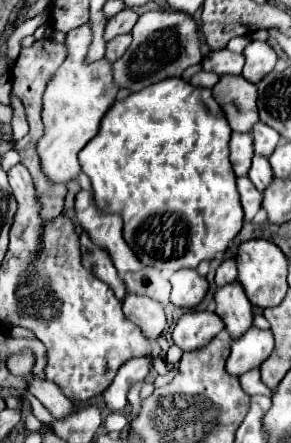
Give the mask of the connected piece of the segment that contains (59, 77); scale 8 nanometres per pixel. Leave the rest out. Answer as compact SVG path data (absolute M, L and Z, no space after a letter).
M90 23L76 27L66 35L66 45L70 53L66 61L48 79L48 85L44 91L42 119L44 119L46 133L44 133L44 139L40 139L38 143L38 155L42 159L44 173L54 183L68 183L70 179L78 177L80 173L78 151L98 133L100 119L112 107L118 93L114 75L112 75L112 63L108 59L86 63L90 43L92 43Z

